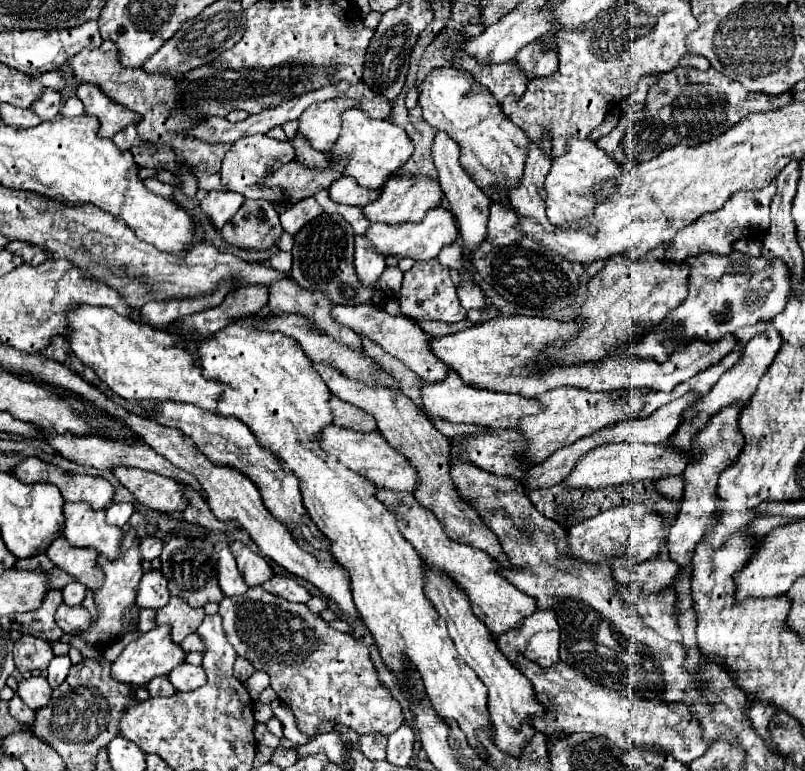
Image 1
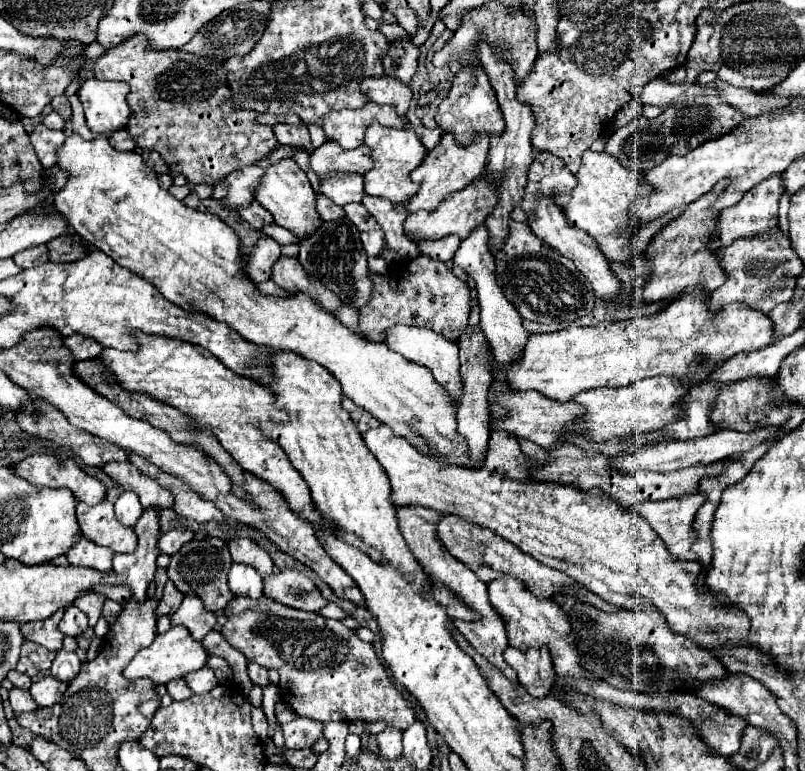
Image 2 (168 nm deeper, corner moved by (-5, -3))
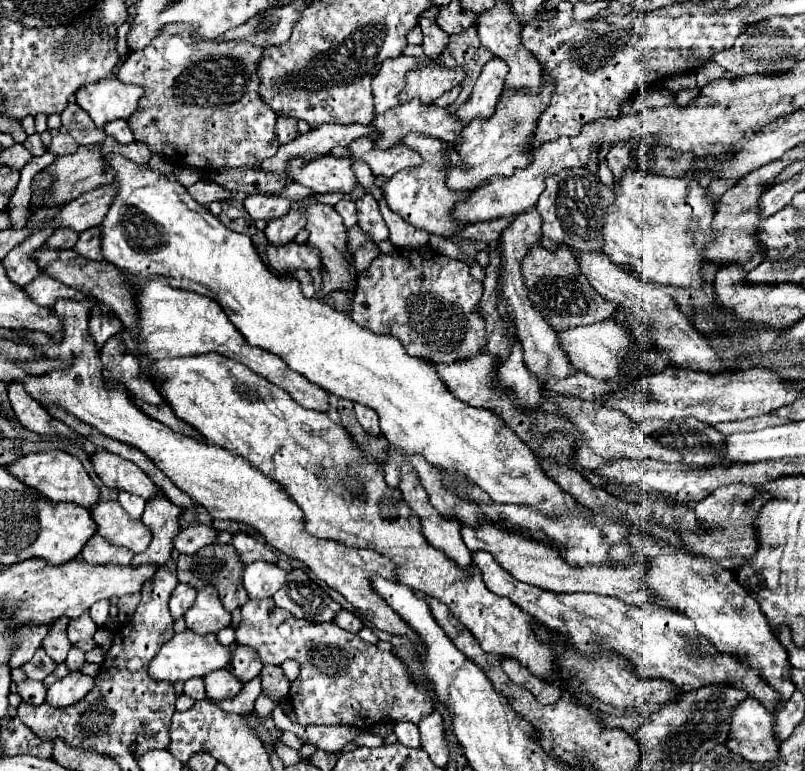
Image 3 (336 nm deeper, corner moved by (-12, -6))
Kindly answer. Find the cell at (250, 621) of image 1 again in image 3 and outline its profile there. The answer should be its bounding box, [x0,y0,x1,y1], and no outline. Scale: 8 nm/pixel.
[236,599,434,731]

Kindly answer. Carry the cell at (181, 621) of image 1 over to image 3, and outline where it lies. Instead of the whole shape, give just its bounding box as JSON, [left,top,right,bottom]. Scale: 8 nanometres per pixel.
[184,587,232,635]

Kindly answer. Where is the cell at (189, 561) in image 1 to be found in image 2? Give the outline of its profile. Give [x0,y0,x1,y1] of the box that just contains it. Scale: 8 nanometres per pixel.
[167,538,233,612]

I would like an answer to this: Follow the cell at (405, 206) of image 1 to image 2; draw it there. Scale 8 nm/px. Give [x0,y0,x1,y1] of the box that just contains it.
[403,134,489,212]

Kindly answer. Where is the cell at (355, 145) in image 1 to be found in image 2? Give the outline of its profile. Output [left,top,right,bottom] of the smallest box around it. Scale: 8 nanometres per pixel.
[365,122,427,204]

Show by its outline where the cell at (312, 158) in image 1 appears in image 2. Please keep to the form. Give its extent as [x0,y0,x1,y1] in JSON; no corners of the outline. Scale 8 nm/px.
[273,124,311,150]

